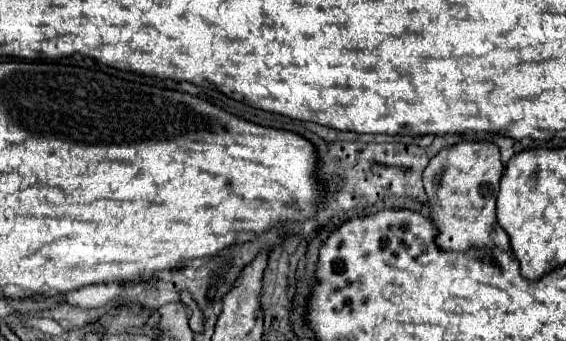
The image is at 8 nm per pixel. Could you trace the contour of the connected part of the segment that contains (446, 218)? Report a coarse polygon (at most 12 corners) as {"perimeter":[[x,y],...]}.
{"perimeter":[[494,143],[444,147],[424,169],[438,247],[510,249],[496,221]]}

